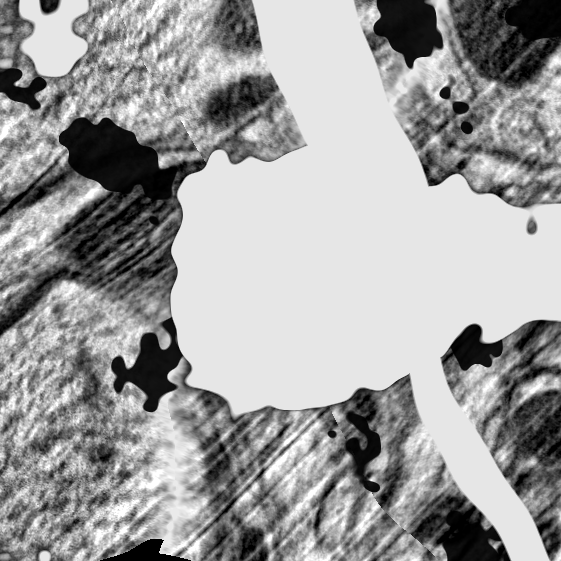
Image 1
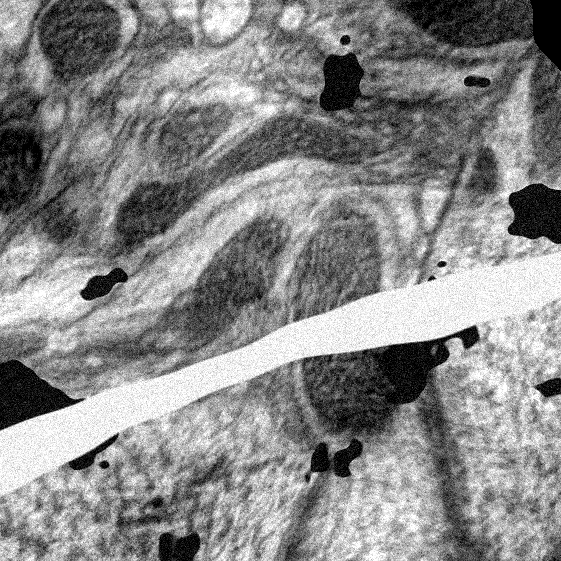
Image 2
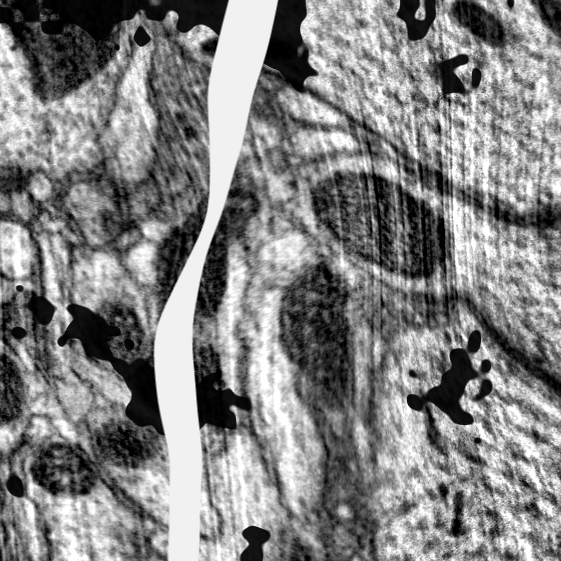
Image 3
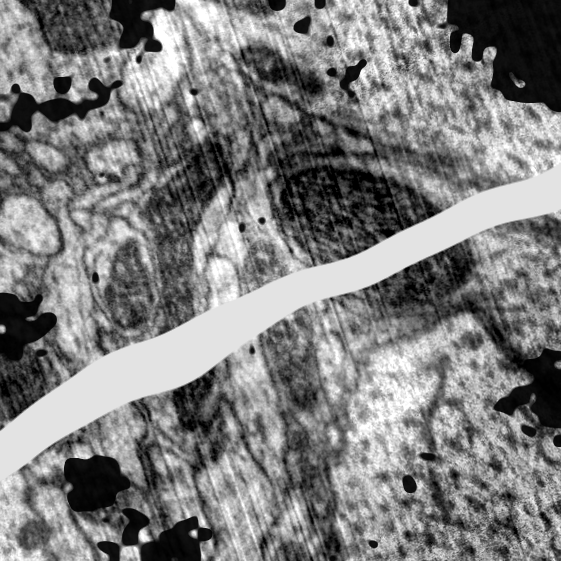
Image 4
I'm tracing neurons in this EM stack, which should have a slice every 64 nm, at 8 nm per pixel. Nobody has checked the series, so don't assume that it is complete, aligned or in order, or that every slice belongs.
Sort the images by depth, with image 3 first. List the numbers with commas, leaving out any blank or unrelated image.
3, 2, 4, 1

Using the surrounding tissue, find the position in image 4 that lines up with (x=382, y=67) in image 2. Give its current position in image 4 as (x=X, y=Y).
(x=125, y=100)

